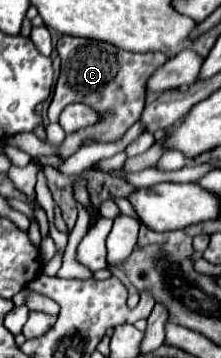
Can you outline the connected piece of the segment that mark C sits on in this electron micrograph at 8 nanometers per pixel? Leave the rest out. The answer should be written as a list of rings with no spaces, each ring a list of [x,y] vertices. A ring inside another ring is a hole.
[[[61,36],[57,42],[57,52],[61,56],[61,76],[57,80],[47,116],[49,120],[57,120],[63,108],[73,102],[81,102],[95,108],[95,112],[103,112],[103,120],[85,130],[85,138],[99,144],[121,140],[125,132],[139,120],[145,108],[147,80],[159,66],[167,62],[167,56],[159,52],[135,54],[107,42],[75,36]]]

